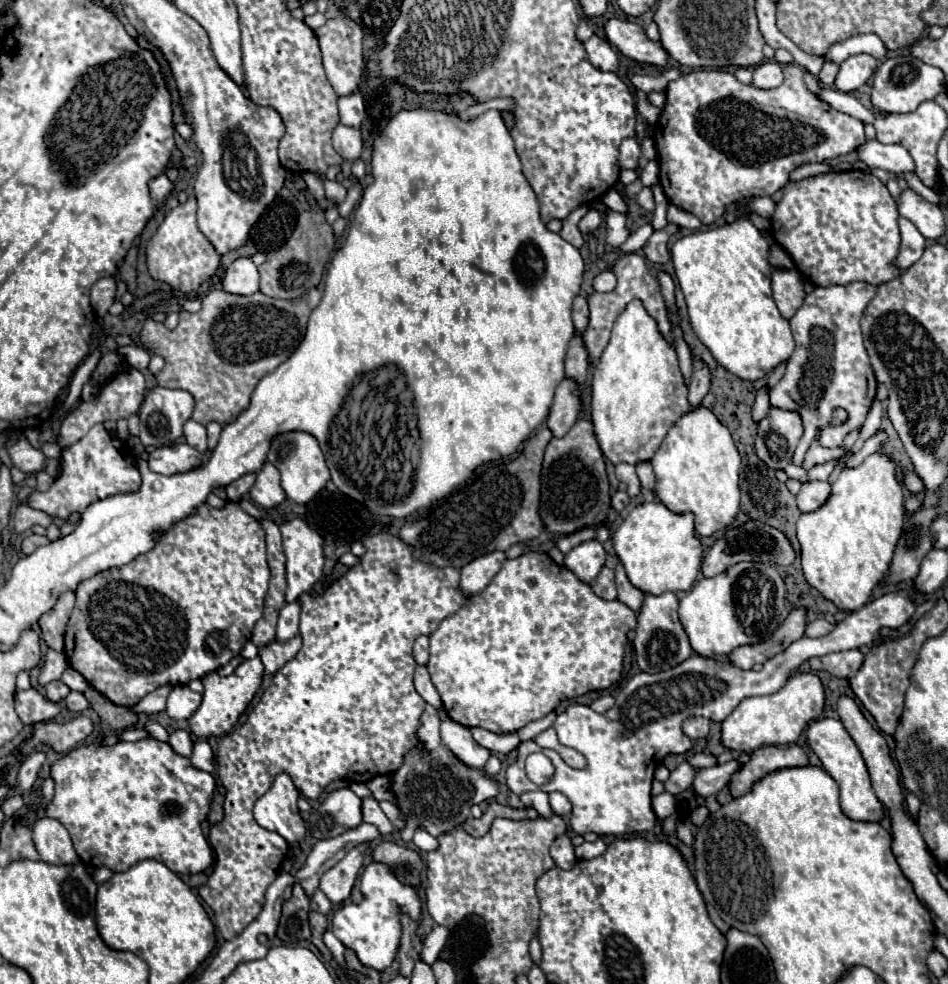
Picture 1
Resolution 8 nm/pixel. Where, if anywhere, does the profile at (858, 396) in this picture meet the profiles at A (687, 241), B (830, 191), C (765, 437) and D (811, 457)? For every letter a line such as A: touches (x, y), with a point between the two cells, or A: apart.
A: touches (793, 340)
B: touches (849, 283)
C: touches (801, 424)
D: touches (821, 446)

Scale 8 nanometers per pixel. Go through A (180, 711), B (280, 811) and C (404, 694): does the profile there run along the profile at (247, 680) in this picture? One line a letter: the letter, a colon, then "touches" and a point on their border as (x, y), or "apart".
A: touches (197, 709)
B: apart
C: touches (229, 731)

